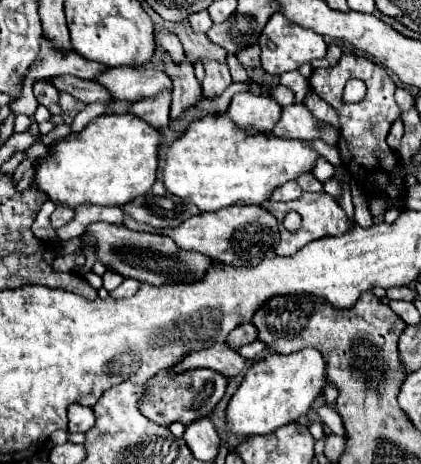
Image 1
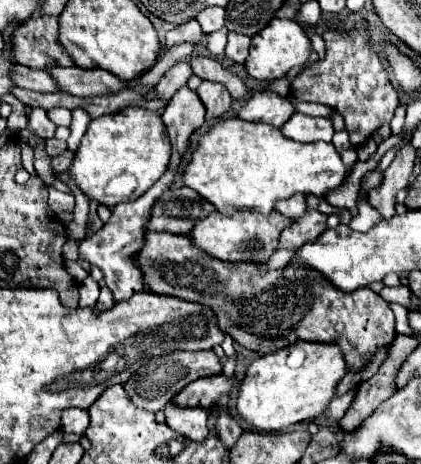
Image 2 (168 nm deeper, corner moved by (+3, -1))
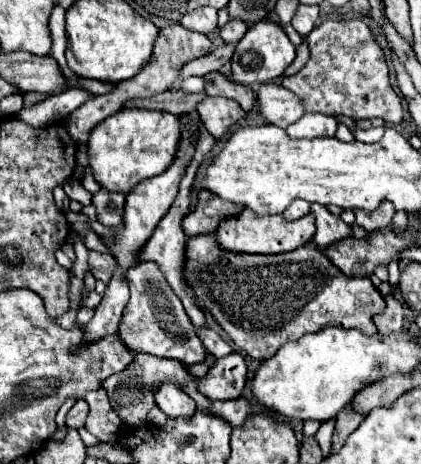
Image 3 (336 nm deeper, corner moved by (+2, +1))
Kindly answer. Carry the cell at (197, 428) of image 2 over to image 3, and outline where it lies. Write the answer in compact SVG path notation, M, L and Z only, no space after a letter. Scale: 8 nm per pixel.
M162 382L154 392L154 400L156 406L170 418L190 418L196 410L196 402L172 382Z

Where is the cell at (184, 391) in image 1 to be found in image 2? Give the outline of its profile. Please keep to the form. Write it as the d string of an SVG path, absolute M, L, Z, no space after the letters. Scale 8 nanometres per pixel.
M223 374L199 378L195 382L187 384L169 404L177 406L177 408L205 408L205 410L209 410L221 394L231 392L231 384L233 384L233 380L225 378Z

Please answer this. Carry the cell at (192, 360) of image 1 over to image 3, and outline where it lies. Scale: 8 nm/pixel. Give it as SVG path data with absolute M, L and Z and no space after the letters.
M136 354L128 368L124 368L118 374L112 374L104 382L100 382L100 386L106 390L110 406L122 418L122 422L128 424L130 428L138 428L138 426L148 424L148 420L146 420L148 412L154 408L152 390L156 390L156 386L160 386L160 382L174 382L174 384L182 386L190 378L192 376L186 372L182 362L168 360L168 358L156 358L152 354Z

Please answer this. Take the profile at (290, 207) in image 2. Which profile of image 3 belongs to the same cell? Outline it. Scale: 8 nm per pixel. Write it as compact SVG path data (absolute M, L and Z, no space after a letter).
M296 200L296 202L292 202L292 206L288 206L288 210L284 210L282 216L286 220L298 220L298 218L306 216L308 212L310 212L310 204L304 200Z

